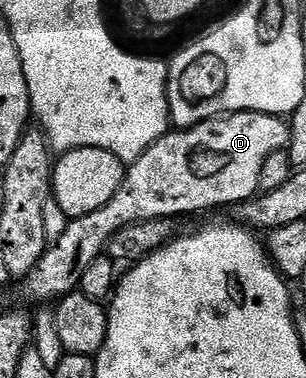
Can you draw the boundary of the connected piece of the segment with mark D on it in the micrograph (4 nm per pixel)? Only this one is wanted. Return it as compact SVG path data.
M232 113L209 117L191 129L175 128L166 133L140 159L127 168L126 177L120 183L116 195L108 199L100 211L92 211L92 215L80 215L67 220L64 235L53 238L47 244L44 255L36 263L36 267L27 277L21 278L22 297L26 301L55 302L66 296L67 293L78 289L80 279L84 279L84 271L92 259L106 253L106 245L124 227L132 223L140 223L148 219L169 217L179 219L185 213L202 213L205 209L218 209L221 205L233 207L247 201L258 193L260 171L264 168L264 159L272 155L272 151L286 149L290 144L290 127L281 116L273 113Z

